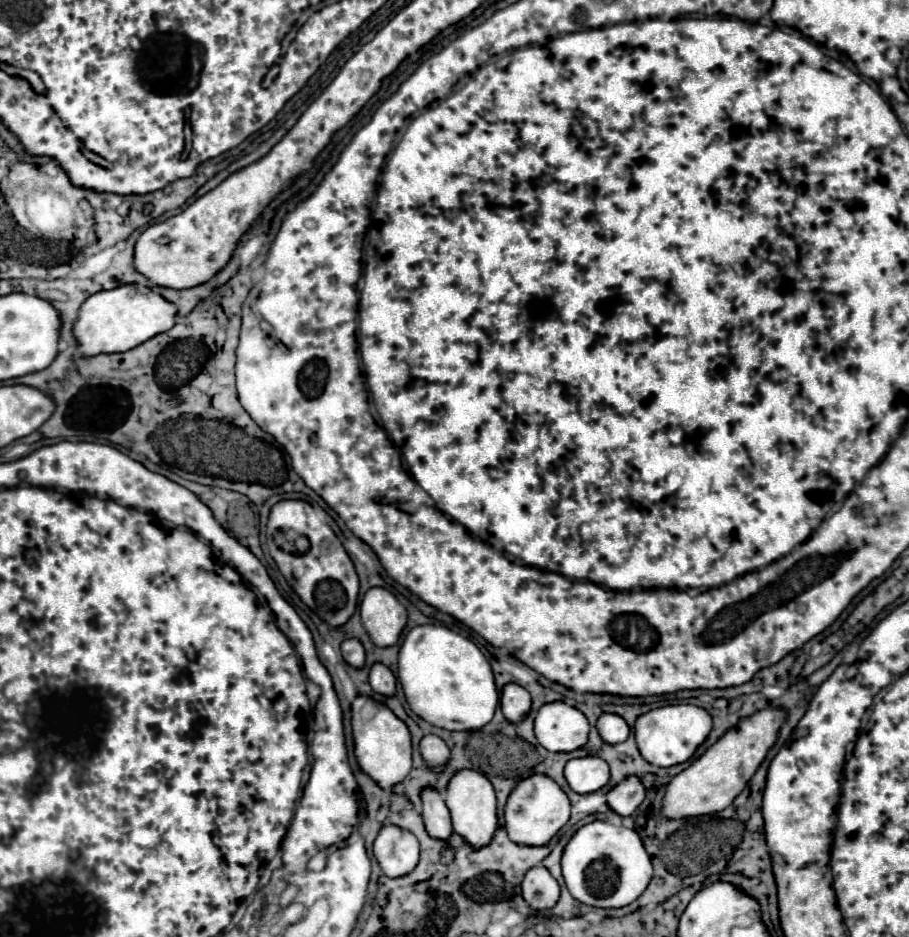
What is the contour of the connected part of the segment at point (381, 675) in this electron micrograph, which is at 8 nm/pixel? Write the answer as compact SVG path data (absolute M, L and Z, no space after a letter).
M375 663L369 671L369 683L373 687L373 691L381 693L381 695L393 695L395 687L397 687L397 679L391 673L391 669L383 663Z

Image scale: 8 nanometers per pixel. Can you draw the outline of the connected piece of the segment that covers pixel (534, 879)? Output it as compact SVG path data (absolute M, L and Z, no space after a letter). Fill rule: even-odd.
M537 865L525 873L521 889L523 899L531 905L531 909L551 909L559 899L559 883L543 865Z

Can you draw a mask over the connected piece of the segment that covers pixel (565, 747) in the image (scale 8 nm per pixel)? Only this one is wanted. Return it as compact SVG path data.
M565 701L545 703L535 717L535 737L547 751L575 751L587 743L587 717Z

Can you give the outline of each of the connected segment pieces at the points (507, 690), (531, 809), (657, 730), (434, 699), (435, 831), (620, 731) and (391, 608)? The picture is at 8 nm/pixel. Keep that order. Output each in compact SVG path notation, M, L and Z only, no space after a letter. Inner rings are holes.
M507 683L501 691L501 709L503 715L511 721L517 723L521 721L529 709L531 709L531 695L527 689L523 689L517 683Z
M533 775L519 781L505 805L505 827L509 839L519 845L545 845L567 821L571 813L571 803L565 791L549 775Z
M689 703L665 705L659 709L653 709L637 717L637 723L635 723L637 747L643 759L657 767L671 767L687 761L695 753L695 749L705 741L709 731L711 731L711 715L705 709Z
M445 625L413 627L399 651L399 681L413 713L449 731L481 729L493 719L499 693L493 671L475 643Z
M421 789L421 801L423 801L423 821L427 827L427 833L435 839L447 841L453 827L451 827L451 815L443 801L443 795L437 789Z
M603 713L597 719L597 729L605 743L623 743L629 735L629 725L621 715L615 713Z
M371 587L363 595L359 611L363 627L377 647L389 647L399 641L399 635L407 625L407 609L391 591Z

